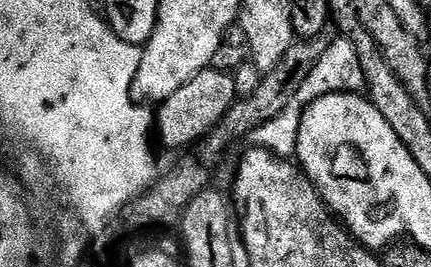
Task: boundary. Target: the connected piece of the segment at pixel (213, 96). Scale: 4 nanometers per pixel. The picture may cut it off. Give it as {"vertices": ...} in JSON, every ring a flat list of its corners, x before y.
{"vertices":[[202,69,193,79,161,102,156,113,156,131,161,141,172,149,193,146,213,132,227,111,237,101,234,76,220,69]]}

